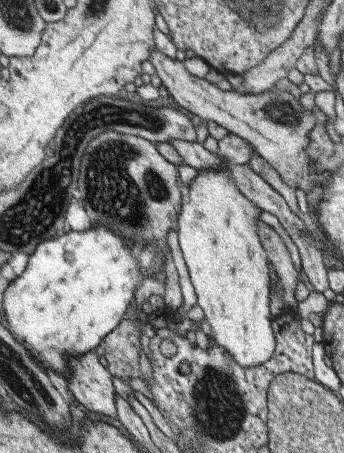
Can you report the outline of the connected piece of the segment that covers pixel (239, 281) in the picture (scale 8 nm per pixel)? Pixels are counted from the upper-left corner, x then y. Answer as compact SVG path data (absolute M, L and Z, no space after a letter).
M221 168L202 169L185 189L186 197L181 202L181 212L177 219L177 240L191 286L195 292L195 302L203 311L203 319L209 324L210 338L243 368L263 364L271 358L276 348L275 334L271 332L269 320L269 278L265 248L258 233L260 209L243 196L229 172Z

